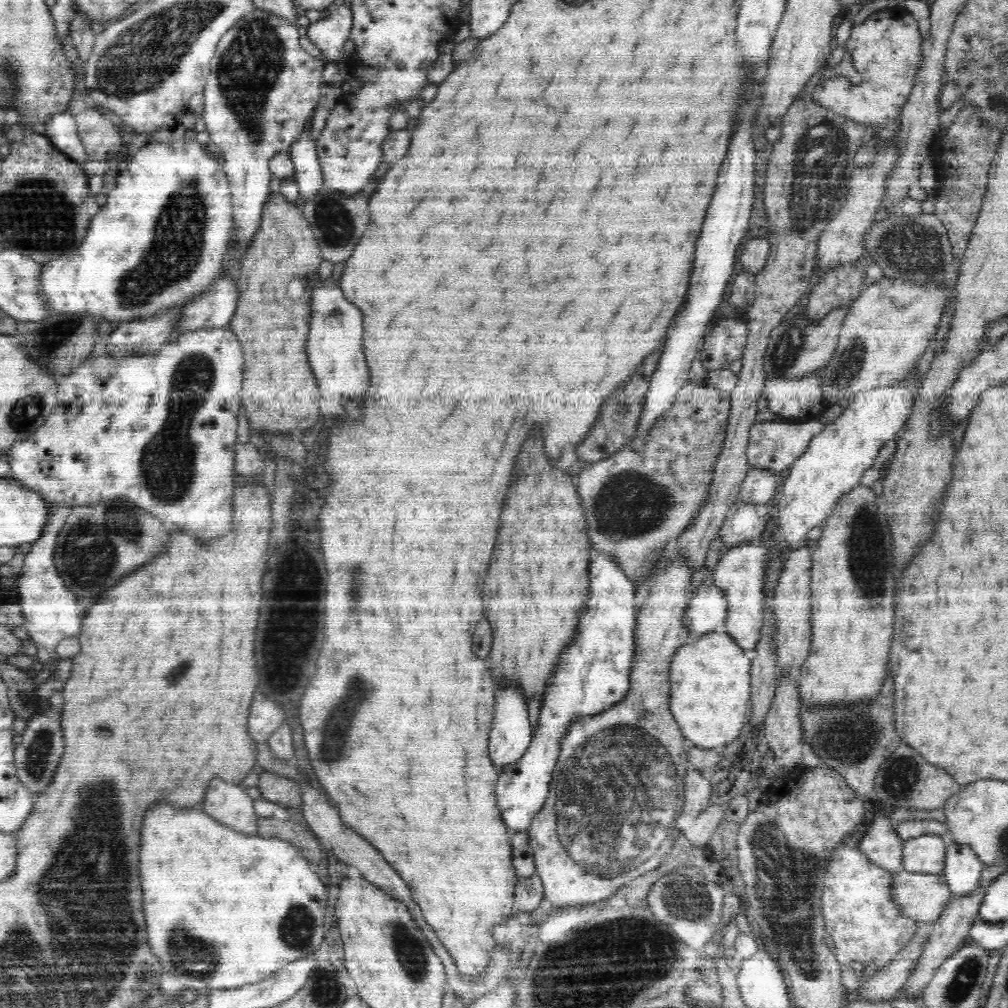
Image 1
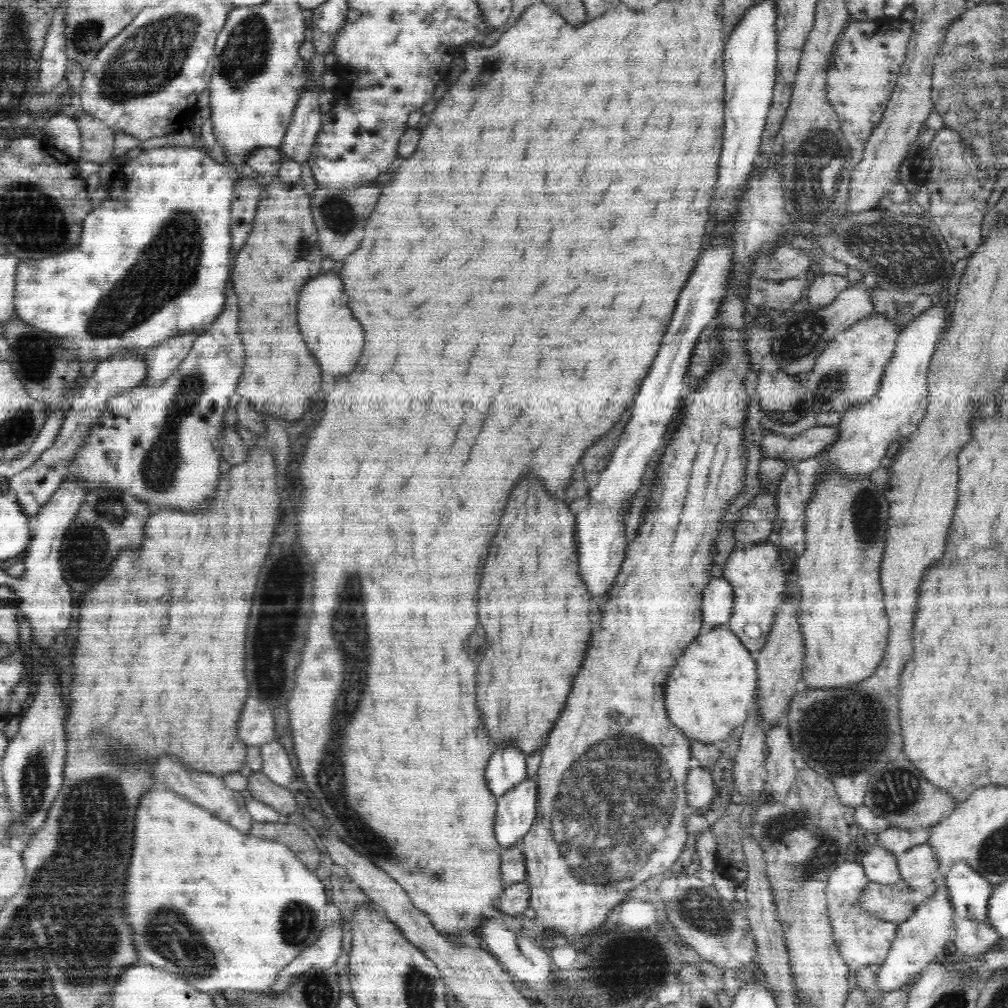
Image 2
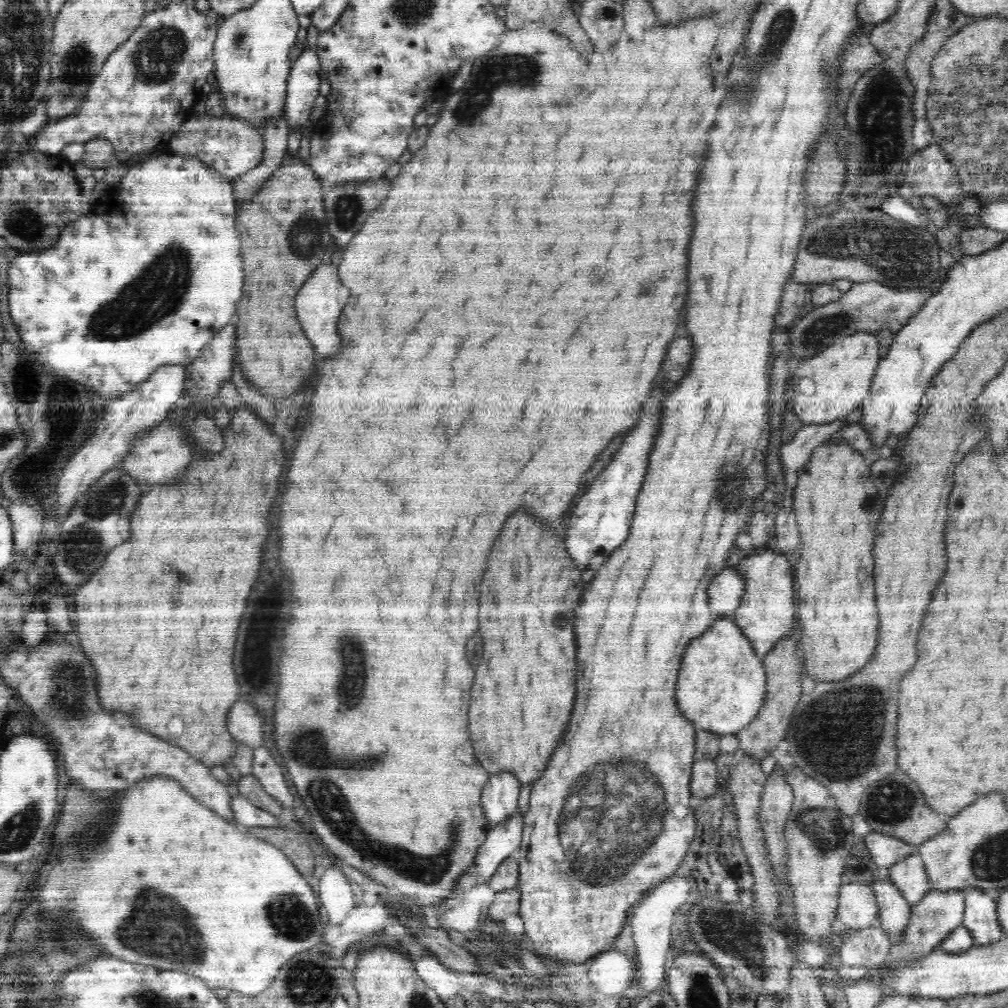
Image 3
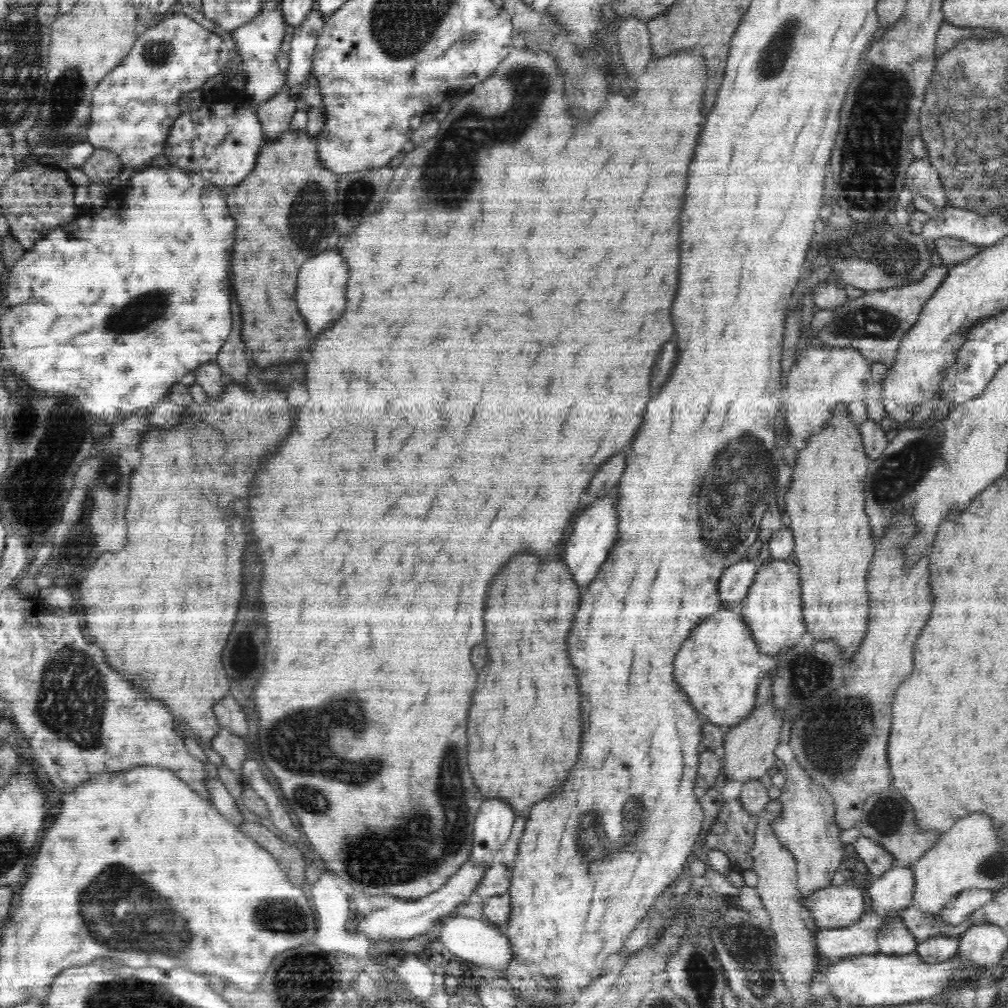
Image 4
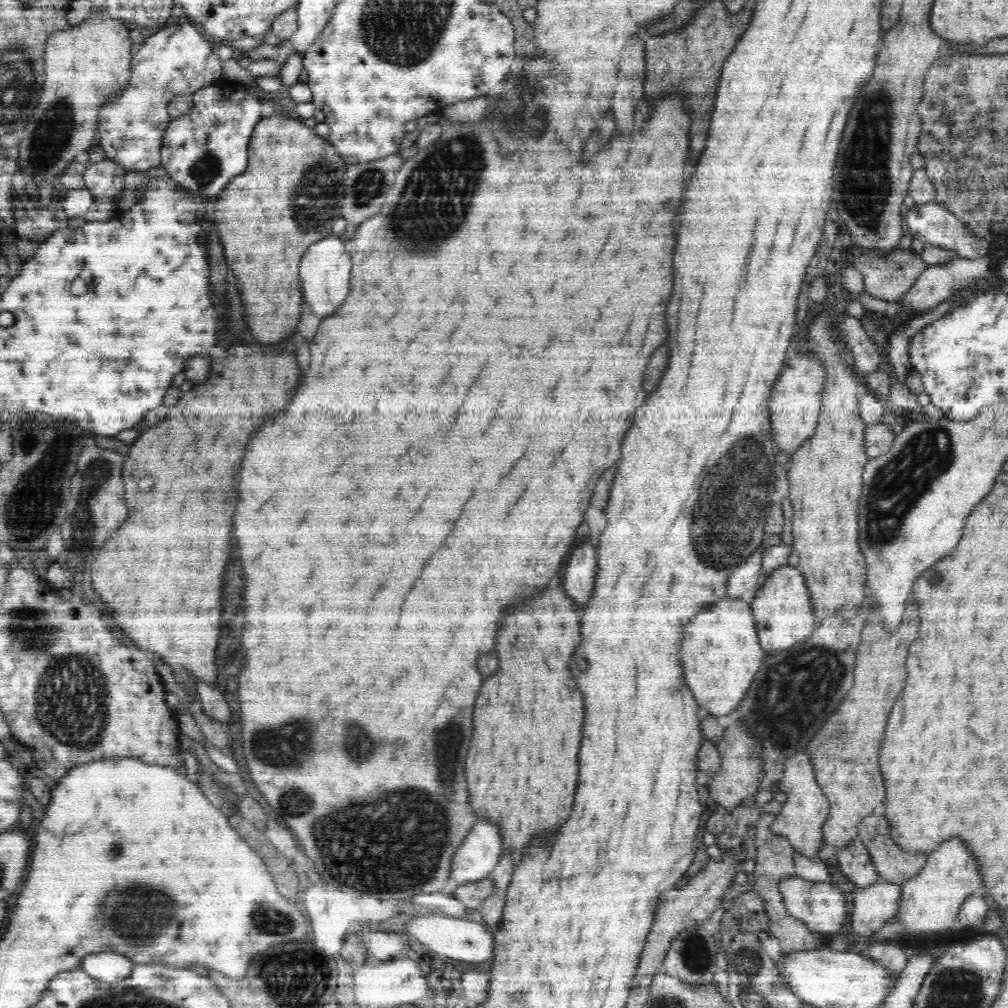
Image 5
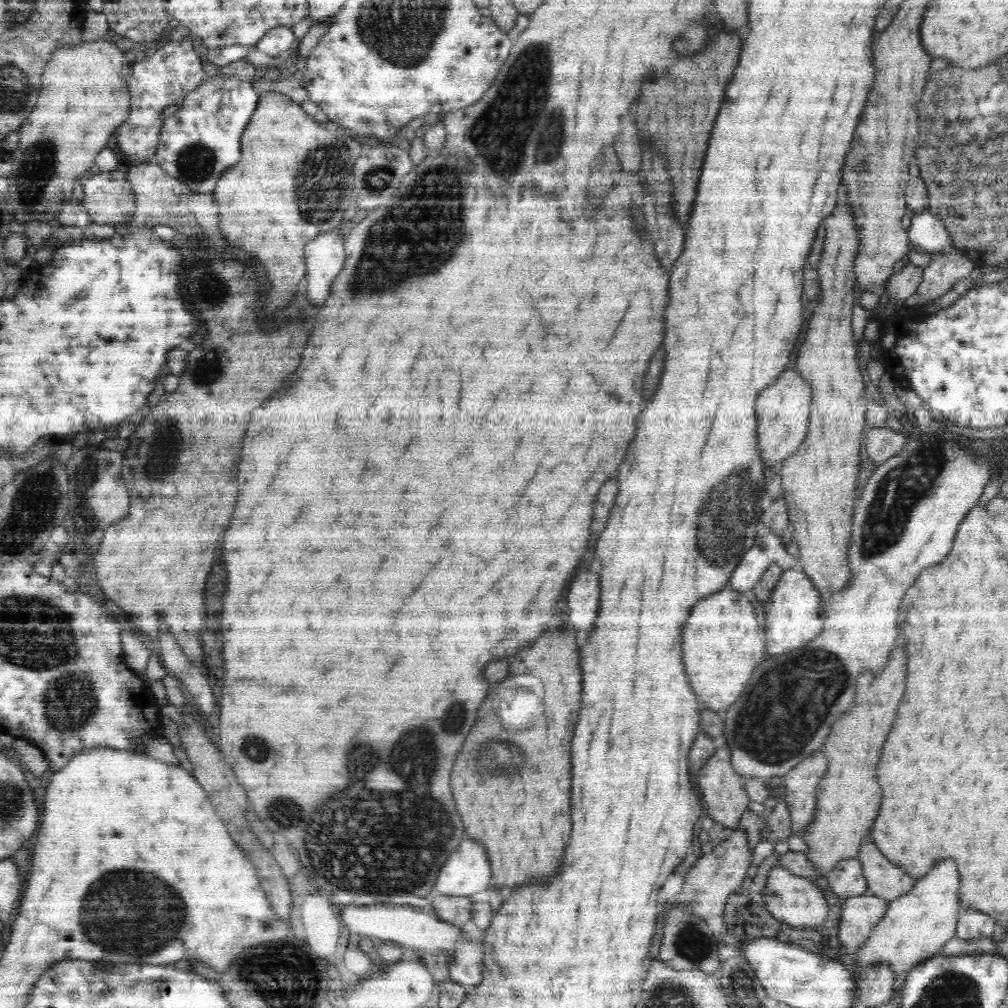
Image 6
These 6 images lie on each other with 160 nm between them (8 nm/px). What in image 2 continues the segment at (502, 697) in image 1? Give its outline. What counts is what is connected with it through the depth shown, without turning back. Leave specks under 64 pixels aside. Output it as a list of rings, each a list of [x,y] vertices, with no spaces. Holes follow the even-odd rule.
[[[519,745],[508,748],[502,746],[494,752],[494,756],[490,756],[485,778],[488,790],[495,795],[496,800],[500,800],[506,790],[512,790],[527,776],[526,757]]]

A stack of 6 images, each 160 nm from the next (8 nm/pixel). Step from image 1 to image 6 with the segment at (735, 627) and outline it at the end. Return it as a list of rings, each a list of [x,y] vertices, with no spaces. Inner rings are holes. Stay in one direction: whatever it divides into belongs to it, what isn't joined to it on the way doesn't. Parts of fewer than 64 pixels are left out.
[[[801,568],[784,570],[771,598],[764,605],[766,613],[766,650],[768,654],[784,654],[794,648],[804,648],[822,630],[826,616],[826,601]]]

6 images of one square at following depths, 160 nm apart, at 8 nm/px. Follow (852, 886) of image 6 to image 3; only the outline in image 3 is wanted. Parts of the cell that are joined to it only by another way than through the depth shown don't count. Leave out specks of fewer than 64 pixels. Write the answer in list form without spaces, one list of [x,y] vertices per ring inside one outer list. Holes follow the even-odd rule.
[[[872,831],[863,836],[872,861],[880,872],[885,872],[912,854],[919,854],[918,846],[910,846],[899,838]]]

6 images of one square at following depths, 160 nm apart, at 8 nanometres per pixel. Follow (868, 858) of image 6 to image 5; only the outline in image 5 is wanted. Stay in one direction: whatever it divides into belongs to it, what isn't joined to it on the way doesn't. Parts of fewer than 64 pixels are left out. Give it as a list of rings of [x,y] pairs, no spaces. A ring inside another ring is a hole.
[[[881,808],[876,810],[876,814],[863,818],[858,825],[857,836],[868,849],[879,881],[903,885],[916,874],[920,874],[927,857],[904,852],[903,848],[895,844],[889,833],[890,822],[886,822],[880,810]]]

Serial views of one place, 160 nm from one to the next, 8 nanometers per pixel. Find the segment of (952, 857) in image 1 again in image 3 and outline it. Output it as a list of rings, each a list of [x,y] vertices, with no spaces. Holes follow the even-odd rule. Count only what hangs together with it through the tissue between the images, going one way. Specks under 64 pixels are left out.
[[[975,886],[964,888],[963,927],[972,935],[974,946],[988,946],[1005,935],[998,922],[996,901]]]

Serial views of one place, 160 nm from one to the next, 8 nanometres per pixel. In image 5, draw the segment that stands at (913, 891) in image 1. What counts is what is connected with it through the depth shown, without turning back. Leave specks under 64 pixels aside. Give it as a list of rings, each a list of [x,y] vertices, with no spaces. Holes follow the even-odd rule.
[[[796,876],[782,879],[778,883],[778,890],[788,914],[805,923],[808,930],[834,933],[847,927],[851,903],[844,898],[837,886],[829,882],[812,882]]]

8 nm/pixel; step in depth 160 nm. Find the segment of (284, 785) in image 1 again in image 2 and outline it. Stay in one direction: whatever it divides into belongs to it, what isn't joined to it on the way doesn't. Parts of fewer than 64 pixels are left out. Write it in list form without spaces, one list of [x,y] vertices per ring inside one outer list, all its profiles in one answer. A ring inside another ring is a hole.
[[[261,770],[253,771],[248,777],[247,790],[250,790],[254,799],[275,808],[282,814],[292,814],[296,810],[296,805],[301,803],[299,800],[294,800],[294,792],[274,784]]]

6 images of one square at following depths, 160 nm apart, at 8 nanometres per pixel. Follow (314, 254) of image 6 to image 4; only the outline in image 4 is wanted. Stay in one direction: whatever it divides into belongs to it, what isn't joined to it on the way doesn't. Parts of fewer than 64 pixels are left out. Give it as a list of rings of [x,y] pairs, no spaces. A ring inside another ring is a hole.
[[[324,250],[318,256],[308,258],[298,272],[298,292],[296,300],[300,306],[300,314],[304,316],[308,328],[318,334],[320,330],[332,326],[334,320],[346,308],[346,284],[348,284],[348,264],[336,250]]]

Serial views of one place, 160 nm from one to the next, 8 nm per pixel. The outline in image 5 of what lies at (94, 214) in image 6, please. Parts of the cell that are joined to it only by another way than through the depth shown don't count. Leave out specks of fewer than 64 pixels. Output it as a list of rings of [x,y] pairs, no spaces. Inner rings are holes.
[[[108,158],[90,163],[84,173],[85,188],[92,193],[96,202],[118,201],[124,191],[124,176],[127,172],[120,164]]]

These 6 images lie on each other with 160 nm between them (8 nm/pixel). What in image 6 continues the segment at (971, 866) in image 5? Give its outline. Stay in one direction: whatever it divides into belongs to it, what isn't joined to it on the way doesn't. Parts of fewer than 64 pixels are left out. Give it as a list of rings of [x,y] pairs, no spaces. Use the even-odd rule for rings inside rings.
[[[944,860],[936,864],[928,876],[916,881],[912,890],[892,901],[882,920],[875,924],[870,936],[856,953],[854,962],[858,978],[876,964],[887,964],[897,978],[898,974],[911,971],[915,965],[940,952],[948,940],[956,937],[957,920],[962,910],[958,886],[960,878],[956,864],[952,860]]]

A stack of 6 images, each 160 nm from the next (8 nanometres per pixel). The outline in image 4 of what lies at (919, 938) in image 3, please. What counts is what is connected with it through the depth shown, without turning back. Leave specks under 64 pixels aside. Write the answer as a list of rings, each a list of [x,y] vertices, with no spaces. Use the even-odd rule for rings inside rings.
[[[990,889],[966,890],[960,892],[956,898],[952,898],[946,904],[946,908],[942,908],[938,914],[930,915],[934,915],[934,919],[942,919],[944,923],[953,925],[962,924],[972,912],[990,902],[994,895],[995,891]]]

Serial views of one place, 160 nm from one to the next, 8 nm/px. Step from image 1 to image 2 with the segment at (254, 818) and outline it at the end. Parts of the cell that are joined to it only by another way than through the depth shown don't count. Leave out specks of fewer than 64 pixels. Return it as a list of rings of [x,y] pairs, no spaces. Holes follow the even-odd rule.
[[[160,758],[160,762],[156,762],[156,774],[152,774],[152,778],[156,778],[156,782],[160,786],[166,786],[166,788],[174,790],[176,794],[182,794],[190,802],[205,808],[220,820],[230,823],[242,834],[249,834],[253,818],[251,814],[248,814],[247,800],[242,797],[240,791],[227,787],[222,777],[210,773],[194,772],[194,770],[188,772],[188,770],[184,770],[184,766],[180,766],[180,762],[176,762],[176,758]]]

